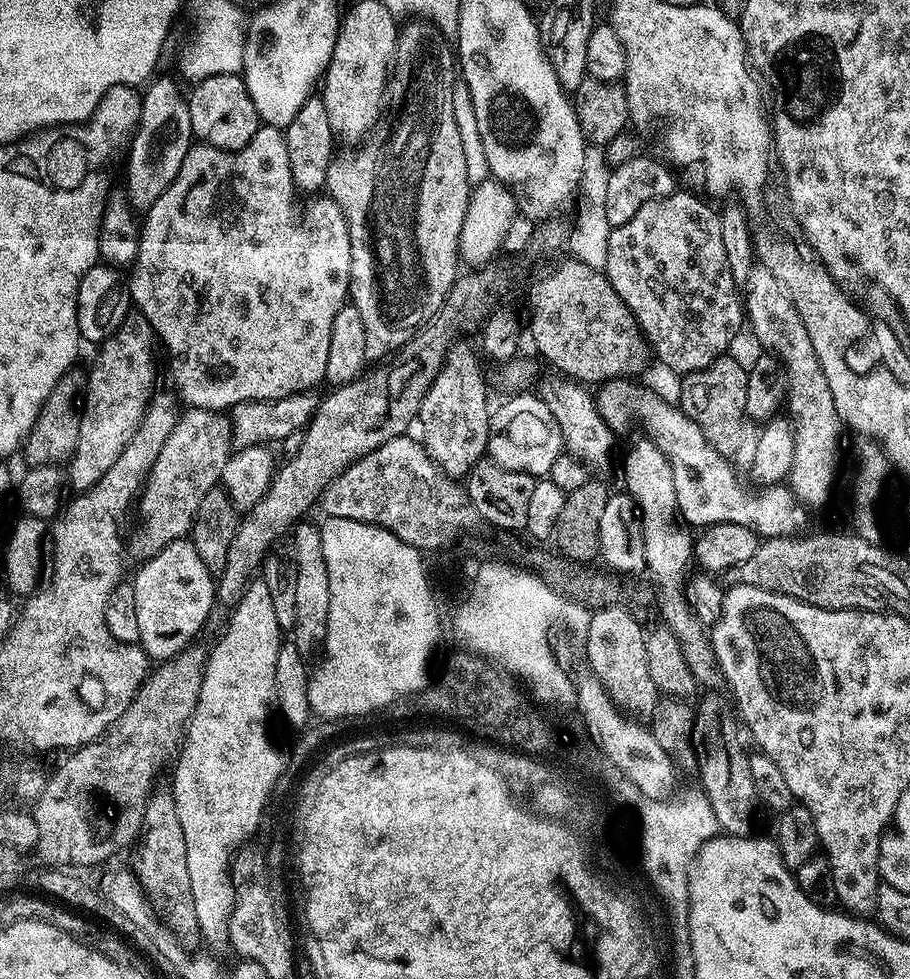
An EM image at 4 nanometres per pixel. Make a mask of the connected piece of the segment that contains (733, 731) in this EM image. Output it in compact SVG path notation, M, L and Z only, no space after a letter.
M708 694L701 704L695 705L696 722L692 744L696 750L698 775L700 774L698 784L709 796L719 831L730 836L747 836L753 831L752 815L758 809L748 760L750 756L748 752L744 753L744 748L740 745L742 728L734 715L733 705L716 695L720 694Z

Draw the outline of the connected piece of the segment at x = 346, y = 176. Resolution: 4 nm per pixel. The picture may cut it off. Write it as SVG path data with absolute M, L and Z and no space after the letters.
M405 24L408 25L399 29L396 38L394 71L386 89L386 111L374 135L357 156L333 159L326 174L327 195L342 210L350 230L348 294L356 292L356 299L350 304L362 316L368 362L401 351L425 324L436 319L458 275L456 267L462 264L459 236L470 195L462 138L458 134L458 122L454 122L458 60L453 45L451 48L444 41L447 40L445 33L434 24Z

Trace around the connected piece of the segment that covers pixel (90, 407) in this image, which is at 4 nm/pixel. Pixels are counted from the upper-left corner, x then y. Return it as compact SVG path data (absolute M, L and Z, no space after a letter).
M143 313L125 315L115 334L99 345L99 352L88 370L82 398L79 438L68 469L68 478L75 491L88 489L114 466L132 437L149 401L154 395L156 380L156 335Z

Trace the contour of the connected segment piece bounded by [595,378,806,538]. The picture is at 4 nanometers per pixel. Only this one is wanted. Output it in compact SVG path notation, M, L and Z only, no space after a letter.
M612 378L607 382L601 383L599 385L600 392L595 393L596 407L599 408L602 418L606 423L612 427L613 433L620 434L620 432L628 432L632 427L637 424L641 428L643 435L647 439L652 441L652 444L658 448L666 458L666 462L670 464L670 470L674 474L674 494L678 494L678 510L680 511L680 516L683 518L684 523L691 526L696 530L703 530L709 528L712 524L721 524L722 522L730 522L731 524L737 524L738 526L746 526L750 530L754 530L756 535L761 538L767 538L769 536L795 536L801 531L800 528L804 524L804 511L806 511L805 505L801 501L796 499L796 493L792 491L791 487L785 486L784 484L776 484L773 486L763 487L760 492L760 496L755 496L752 492L747 492L746 489L740 485L741 479L738 477L737 471L733 468L731 459L722 454L718 454L718 450L714 450L714 446L710 446L710 442L706 442L706 434L702 434L702 430L698 430L698 422L694 422L685 412L681 412L679 407L675 403L667 404L662 397L656 392L651 392L648 388L643 388L640 384L632 384L631 379L628 378Z

